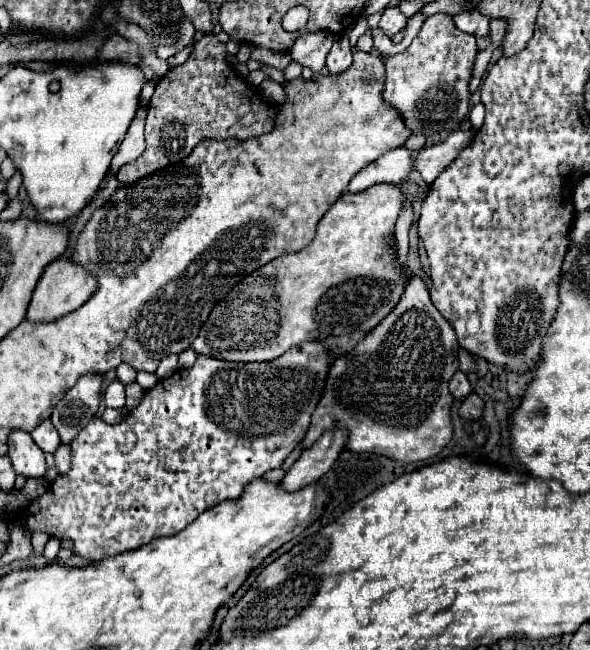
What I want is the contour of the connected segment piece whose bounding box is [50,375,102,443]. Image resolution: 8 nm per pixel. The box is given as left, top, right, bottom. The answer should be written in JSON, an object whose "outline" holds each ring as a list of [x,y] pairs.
{"outline":[[[84,375],[54,407],[50,421],[60,433],[62,443],[70,443],[98,413],[100,389],[102,379],[98,375]]]}

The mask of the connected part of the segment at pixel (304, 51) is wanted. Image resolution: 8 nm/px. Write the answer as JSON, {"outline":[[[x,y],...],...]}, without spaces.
{"outline":[[[316,31],[304,33],[296,39],[290,57],[298,61],[302,67],[310,67],[314,73],[324,69],[324,59],[334,43],[334,35],[330,31]]]}

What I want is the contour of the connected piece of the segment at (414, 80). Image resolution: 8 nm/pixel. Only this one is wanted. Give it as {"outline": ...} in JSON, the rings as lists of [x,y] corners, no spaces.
{"outline":[[[436,13],[424,21],[420,33],[404,53],[384,61],[386,83],[382,97],[402,115],[404,125],[412,137],[424,135],[430,139],[438,135],[440,139],[446,139],[450,133],[460,129],[470,111],[468,83],[472,79],[476,55],[478,45],[474,35],[460,31],[454,25],[452,15]]]}

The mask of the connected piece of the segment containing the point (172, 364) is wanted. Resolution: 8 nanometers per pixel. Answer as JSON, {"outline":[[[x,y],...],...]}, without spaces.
{"outline":[[[166,355],[160,361],[160,365],[156,369],[156,375],[158,375],[158,379],[164,379],[164,377],[172,375],[172,371],[176,371],[176,369],[178,369],[178,355]]]}

